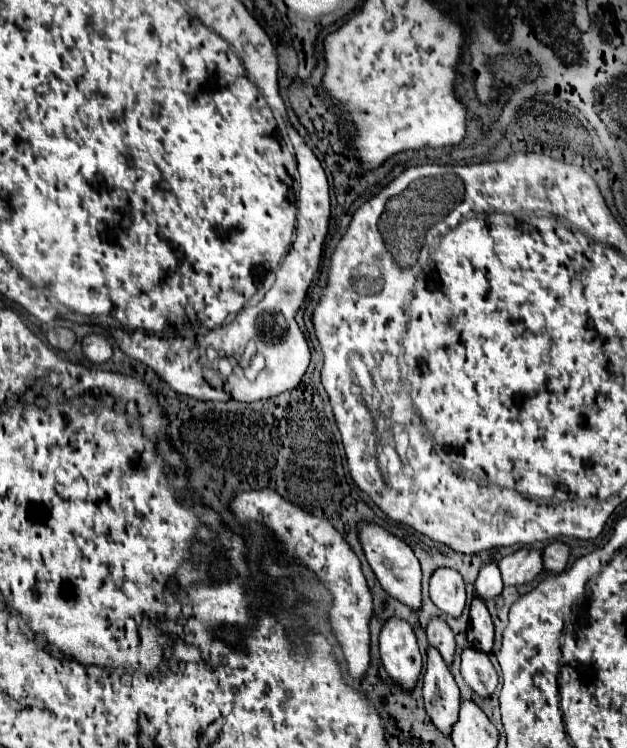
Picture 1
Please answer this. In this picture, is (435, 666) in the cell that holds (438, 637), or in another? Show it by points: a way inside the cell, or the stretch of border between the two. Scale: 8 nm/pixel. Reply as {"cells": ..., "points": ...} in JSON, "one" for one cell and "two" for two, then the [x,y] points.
{"cells":"two","points":[[428,647],[436,648],[439,651],[439,654],[442,656],[442,659],[445,661],[445,664],[448,667],[450,667]]}

